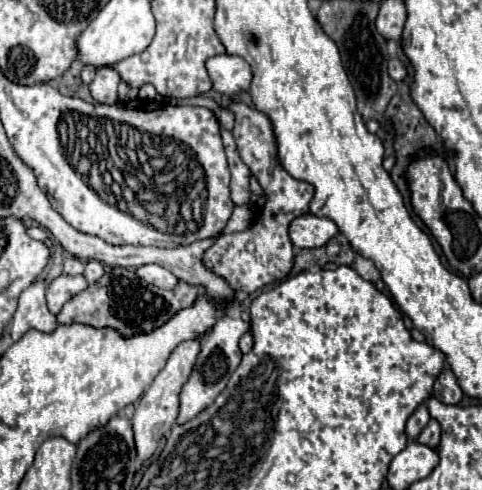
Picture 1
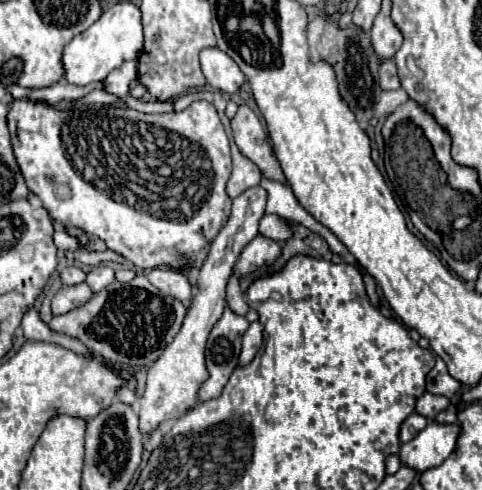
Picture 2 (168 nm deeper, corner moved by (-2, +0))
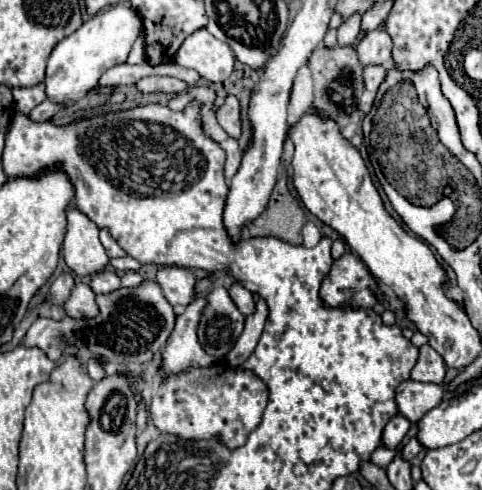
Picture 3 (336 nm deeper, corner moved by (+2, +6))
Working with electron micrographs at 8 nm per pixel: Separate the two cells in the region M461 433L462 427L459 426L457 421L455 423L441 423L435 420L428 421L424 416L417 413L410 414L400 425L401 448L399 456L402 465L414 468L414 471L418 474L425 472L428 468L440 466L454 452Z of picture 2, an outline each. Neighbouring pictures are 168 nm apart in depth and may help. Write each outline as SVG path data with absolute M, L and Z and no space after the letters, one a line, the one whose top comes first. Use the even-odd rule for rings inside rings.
M413 413L404 419L402 425L400 425L399 440L401 444L410 442L420 430L424 429L428 423L428 420L420 414Z
M428 421L426 427L410 442L401 444L399 456L402 465L414 468L418 474L428 468L440 466L454 452L461 433L462 427L457 421L455 423Z

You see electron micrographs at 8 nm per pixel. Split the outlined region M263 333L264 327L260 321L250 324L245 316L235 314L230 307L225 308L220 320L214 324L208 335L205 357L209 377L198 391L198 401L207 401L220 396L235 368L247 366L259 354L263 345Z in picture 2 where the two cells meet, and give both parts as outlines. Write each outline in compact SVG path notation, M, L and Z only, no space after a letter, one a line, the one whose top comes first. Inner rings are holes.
M225 308L220 320L214 324L208 335L205 357L209 377L198 391L198 401L218 398L240 357L242 338L249 327L245 316L239 316Z
M260 321L249 323L249 327L243 334L237 367L247 366L259 354L263 345L263 333L264 327Z

